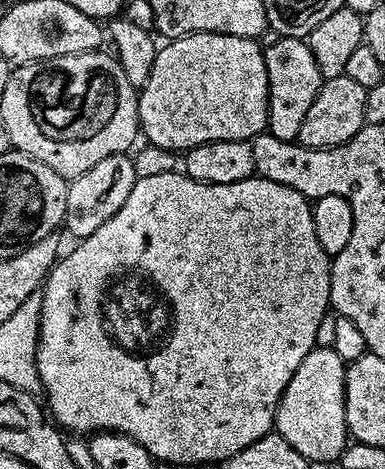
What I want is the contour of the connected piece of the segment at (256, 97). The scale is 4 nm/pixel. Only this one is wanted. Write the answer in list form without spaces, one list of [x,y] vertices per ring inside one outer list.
[[[195,32],[164,43],[167,45],[156,51],[153,70],[149,70],[149,82],[137,92],[139,127],[146,143],[179,154],[205,142],[250,142],[256,136],[264,135],[269,114],[269,78],[259,43],[258,39],[249,36],[226,36],[216,32]]]

